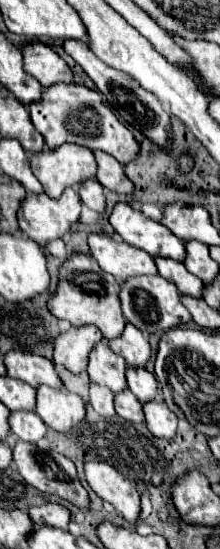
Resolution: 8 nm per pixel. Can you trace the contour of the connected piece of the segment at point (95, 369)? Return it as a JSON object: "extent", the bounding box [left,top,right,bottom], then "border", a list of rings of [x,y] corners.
{"extent":[89,341,127,393],"border":[[[101,341],[89,355],[89,379],[91,383],[109,387],[113,393],[121,393],[127,389],[127,363],[115,355],[109,347],[107,341]]]}

